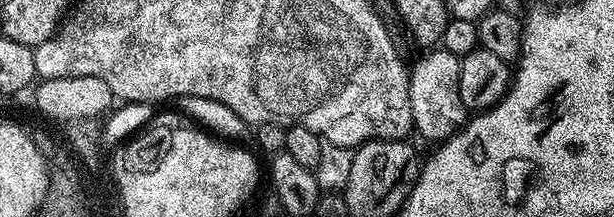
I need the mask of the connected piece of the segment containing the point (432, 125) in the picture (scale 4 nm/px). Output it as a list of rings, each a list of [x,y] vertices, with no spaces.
[[[431,49],[424,59],[419,59],[410,68],[409,105],[414,134],[438,145],[451,138],[466,124],[469,112],[461,101],[459,78],[461,77],[460,56],[442,49]]]

